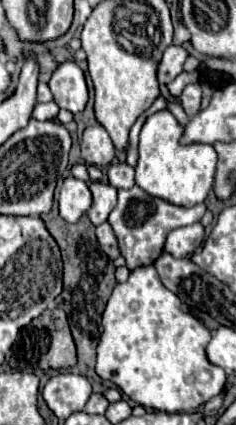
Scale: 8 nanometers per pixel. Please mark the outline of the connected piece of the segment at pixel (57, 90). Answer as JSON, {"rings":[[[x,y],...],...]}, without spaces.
{"rings":[[[75,62],[59,64],[59,68],[53,72],[49,80],[49,86],[59,108],[65,108],[73,114],[85,110],[89,92],[87,92],[83,70]]]}

